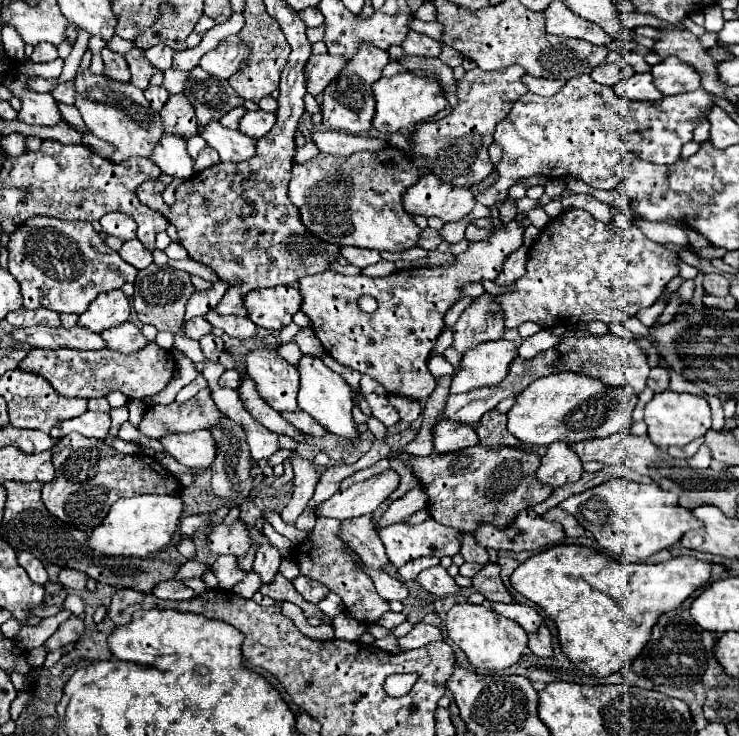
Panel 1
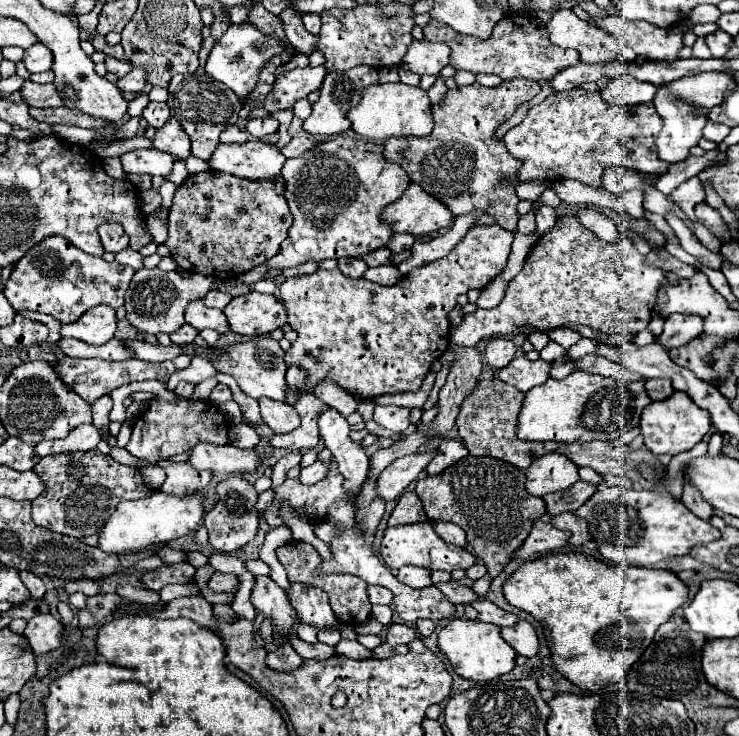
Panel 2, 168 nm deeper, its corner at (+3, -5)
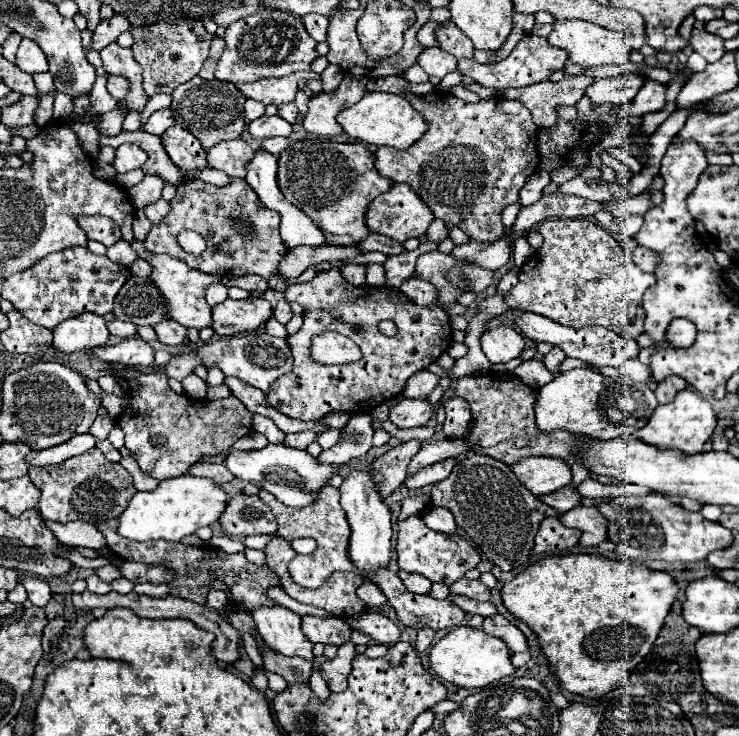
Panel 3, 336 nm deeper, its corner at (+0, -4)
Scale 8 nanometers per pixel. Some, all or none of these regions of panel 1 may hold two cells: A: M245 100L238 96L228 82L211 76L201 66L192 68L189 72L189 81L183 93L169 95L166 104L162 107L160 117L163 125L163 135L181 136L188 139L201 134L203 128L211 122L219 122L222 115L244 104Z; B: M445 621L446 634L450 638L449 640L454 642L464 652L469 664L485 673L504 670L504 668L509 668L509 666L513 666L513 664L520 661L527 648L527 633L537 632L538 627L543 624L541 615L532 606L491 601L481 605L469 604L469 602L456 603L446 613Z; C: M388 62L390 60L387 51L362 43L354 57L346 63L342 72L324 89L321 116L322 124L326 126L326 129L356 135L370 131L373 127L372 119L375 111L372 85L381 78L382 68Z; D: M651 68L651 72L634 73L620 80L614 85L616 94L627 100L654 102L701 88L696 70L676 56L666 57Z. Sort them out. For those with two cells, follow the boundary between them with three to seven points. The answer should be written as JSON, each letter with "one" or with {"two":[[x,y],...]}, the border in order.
{"A":{"two":[[183,93],[193,107],[200,133]]},"B":{"two":[[486,602],[493,611],[509,617],[526,633]]},"C":"one","D":{"two":[[651,72],[650,75],[653,83],[663,96]]}}

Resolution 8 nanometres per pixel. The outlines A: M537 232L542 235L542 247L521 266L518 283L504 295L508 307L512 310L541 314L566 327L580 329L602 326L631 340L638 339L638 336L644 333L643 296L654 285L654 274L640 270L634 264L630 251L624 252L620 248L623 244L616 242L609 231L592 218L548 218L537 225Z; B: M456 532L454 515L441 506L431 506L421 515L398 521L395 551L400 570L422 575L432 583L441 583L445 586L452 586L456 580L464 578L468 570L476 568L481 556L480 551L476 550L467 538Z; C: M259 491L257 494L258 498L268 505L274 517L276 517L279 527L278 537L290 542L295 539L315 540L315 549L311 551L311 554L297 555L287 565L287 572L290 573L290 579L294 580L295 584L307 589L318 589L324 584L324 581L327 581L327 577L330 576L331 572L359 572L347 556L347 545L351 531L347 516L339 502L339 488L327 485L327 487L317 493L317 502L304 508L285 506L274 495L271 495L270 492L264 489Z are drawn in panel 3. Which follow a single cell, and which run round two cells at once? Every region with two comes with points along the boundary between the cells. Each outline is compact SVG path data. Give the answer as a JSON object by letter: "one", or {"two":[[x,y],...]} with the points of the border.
{"A":"one","B":{"two":[[421,515],[421,519],[435,531],[456,534]]},"C":"one"}

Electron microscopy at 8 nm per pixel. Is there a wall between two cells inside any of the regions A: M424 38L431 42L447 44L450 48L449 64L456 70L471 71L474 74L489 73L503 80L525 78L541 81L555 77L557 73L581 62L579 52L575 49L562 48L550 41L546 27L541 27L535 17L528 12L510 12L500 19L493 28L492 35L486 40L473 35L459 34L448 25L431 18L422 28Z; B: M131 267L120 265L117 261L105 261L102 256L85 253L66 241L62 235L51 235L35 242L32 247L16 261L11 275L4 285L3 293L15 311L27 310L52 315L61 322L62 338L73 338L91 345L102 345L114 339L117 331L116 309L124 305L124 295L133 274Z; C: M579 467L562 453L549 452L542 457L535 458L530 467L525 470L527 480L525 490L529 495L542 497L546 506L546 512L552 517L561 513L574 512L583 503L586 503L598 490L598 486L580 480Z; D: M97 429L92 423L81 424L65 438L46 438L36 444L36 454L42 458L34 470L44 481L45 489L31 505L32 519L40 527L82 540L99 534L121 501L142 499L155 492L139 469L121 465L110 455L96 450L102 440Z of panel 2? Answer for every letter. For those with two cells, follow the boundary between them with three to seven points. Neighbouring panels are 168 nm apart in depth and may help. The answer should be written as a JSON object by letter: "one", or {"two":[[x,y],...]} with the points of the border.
{"A":"one","B":{"two":[[115,309],[106,303],[95,304],[77,320],[62,324]]},"C":{"two":[[580,480],[575,481],[563,490],[549,492],[542,497]]},"D":{"two":[[95,450],[72,450],[51,453],[42,458]]}}

